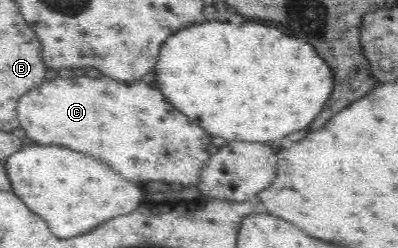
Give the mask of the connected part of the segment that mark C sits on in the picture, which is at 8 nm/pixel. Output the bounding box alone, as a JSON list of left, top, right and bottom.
[17,75,216,186]

